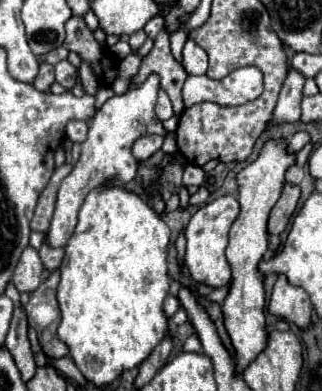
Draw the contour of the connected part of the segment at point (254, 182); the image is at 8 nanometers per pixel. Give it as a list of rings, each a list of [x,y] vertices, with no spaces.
[[[267,141],[259,159],[247,165],[239,175],[239,203],[241,213],[229,231],[229,247],[227,247],[227,261],[233,271],[233,283],[227,299],[223,301],[223,315],[225,327],[231,337],[231,343],[237,351],[235,363],[237,371],[241,373],[263,349],[267,343],[267,329],[265,329],[265,289],[263,277],[257,271],[257,265],[267,251],[267,217],[271,207],[277,203],[285,171],[295,163],[295,155],[285,151],[285,141]]]

